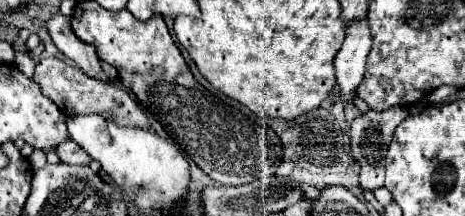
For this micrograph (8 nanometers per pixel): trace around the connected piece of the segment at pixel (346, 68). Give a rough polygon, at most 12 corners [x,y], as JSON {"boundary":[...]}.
{"boundary":[[369,19],[345,25],[335,57],[339,97],[351,101],[371,49]]}

